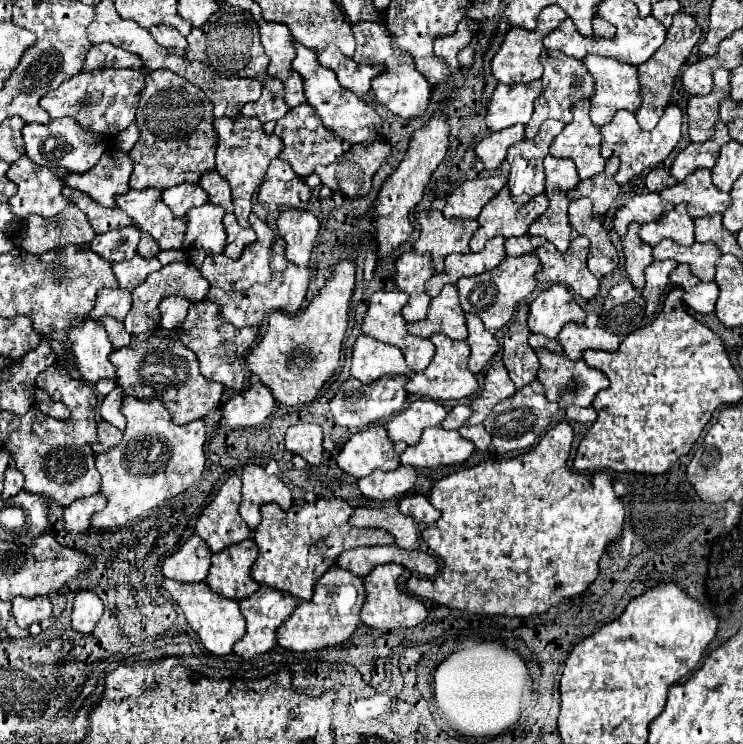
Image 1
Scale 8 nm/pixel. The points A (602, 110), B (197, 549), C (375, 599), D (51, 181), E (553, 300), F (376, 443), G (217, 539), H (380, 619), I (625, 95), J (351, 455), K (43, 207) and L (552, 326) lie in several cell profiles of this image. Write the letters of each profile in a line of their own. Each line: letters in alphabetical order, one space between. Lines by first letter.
A I
B
C H
D K
E L
F J
G

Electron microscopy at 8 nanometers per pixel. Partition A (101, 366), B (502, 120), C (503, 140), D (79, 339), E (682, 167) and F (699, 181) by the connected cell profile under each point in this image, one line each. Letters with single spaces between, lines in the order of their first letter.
A D
B
C
E
F

